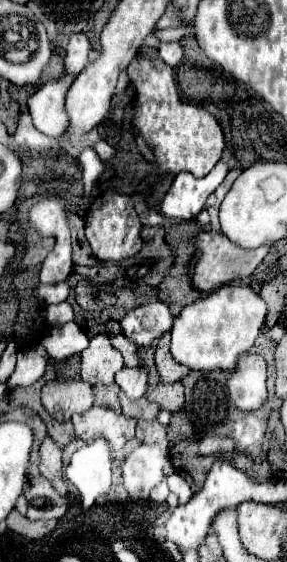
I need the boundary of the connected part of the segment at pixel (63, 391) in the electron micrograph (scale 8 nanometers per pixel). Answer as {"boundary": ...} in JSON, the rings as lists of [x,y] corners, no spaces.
{"boundary":[[[51,381],[41,389],[41,403],[53,419],[69,421],[75,413],[91,409],[91,385],[87,381]]]}

